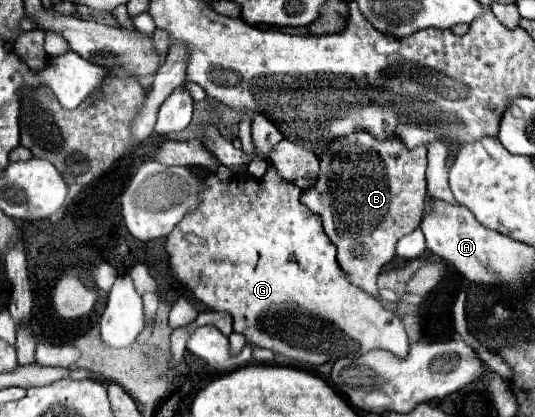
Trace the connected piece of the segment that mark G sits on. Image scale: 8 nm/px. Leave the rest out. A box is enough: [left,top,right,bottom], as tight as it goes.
[167,168,409,364]

